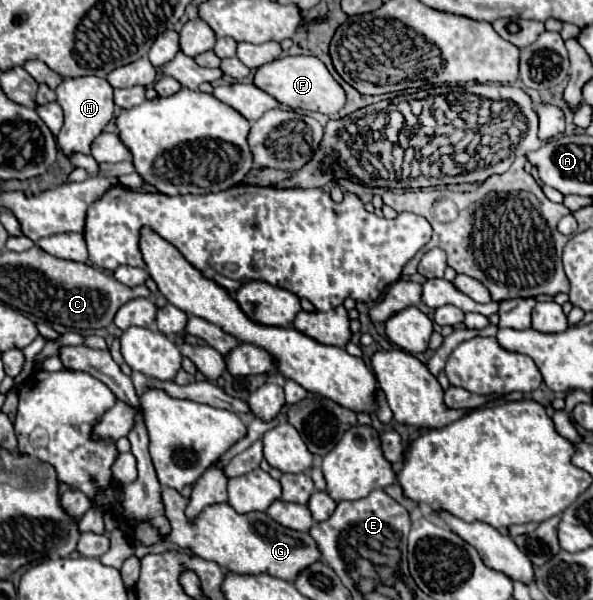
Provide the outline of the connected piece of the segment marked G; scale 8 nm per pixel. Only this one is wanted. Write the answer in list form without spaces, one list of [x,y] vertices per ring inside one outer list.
[[[163,490],[163,504],[167,518],[171,522],[169,542],[179,548],[191,548],[199,558],[213,560],[219,566],[235,572],[235,574],[269,574],[287,582],[295,582],[303,568],[309,568],[317,560],[323,560],[315,540],[311,540],[309,532],[289,530],[269,518],[265,512],[249,512],[237,514],[229,504],[207,506],[195,522],[187,522],[183,510],[187,506],[187,498],[183,498],[177,490]]]

